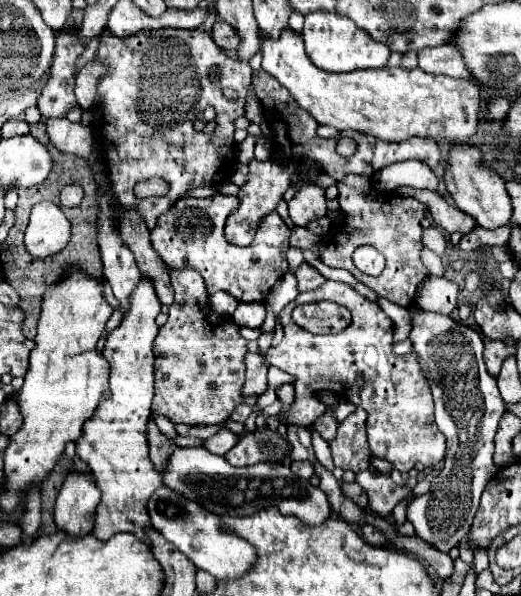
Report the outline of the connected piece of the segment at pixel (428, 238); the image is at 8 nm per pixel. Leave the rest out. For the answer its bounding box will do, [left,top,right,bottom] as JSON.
[422,226,447,255]

